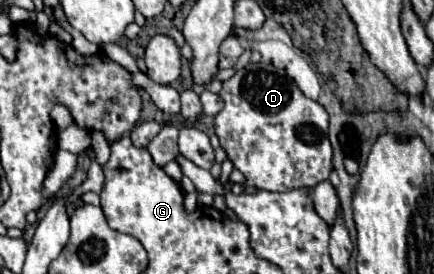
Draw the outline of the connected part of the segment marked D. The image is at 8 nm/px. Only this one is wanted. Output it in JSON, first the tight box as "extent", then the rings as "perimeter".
{"extent":[214,63,332,191],"perimeter":[[[272,63],[270,65],[252,65],[252,69],[244,67],[240,71],[234,73],[234,77],[230,77],[228,81],[222,83],[222,91],[220,91],[220,97],[224,101],[224,109],[214,117],[214,129],[216,129],[216,135],[220,137],[220,145],[224,147],[224,151],[228,153],[228,159],[234,163],[234,167],[246,177],[246,185],[250,187],[256,187],[256,189],[266,189],[266,191],[292,191],[292,189],[300,189],[300,187],[306,187],[306,189],[312,189],[316,187],[320,181],[326,181],[330,171],[332,171],[332,145],[328,141],[328,113],[324,111],[324,107],[314,101],[314,99],[308,99],[300,89],[298,85],[284,73],[280,73]]]}

